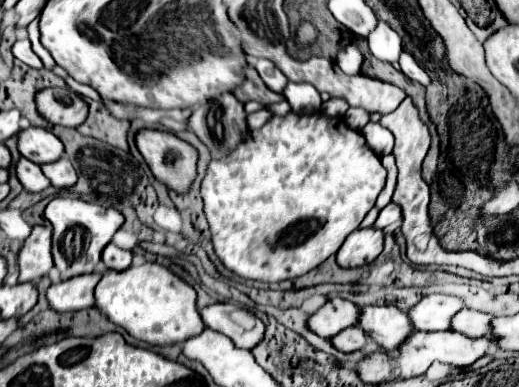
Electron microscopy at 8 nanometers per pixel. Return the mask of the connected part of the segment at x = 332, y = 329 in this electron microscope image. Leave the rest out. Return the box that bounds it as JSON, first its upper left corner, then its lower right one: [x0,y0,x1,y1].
[310,297,360,339]

